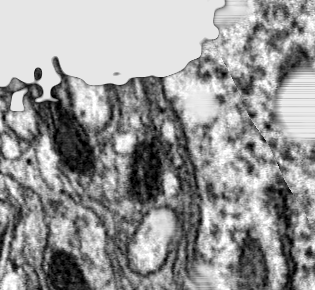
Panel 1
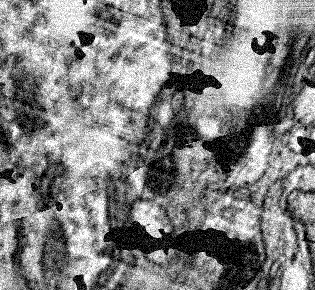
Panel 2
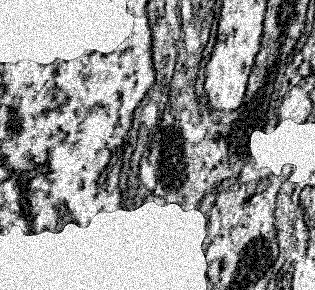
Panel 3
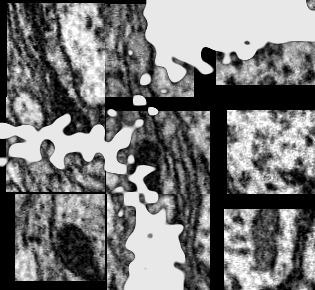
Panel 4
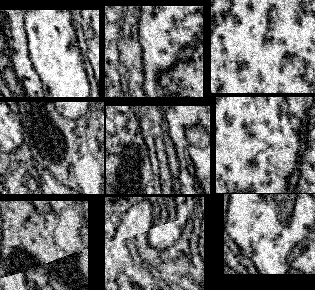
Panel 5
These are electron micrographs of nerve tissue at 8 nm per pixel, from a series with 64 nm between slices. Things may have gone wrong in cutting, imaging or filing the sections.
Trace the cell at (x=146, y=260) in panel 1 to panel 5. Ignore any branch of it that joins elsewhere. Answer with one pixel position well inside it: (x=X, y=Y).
(x=136, y=224)

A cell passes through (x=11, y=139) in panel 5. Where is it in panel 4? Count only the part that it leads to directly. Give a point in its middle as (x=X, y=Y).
(x=27, y=109)

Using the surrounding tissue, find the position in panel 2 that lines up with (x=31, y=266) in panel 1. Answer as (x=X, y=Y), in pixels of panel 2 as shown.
(x=277, y=258)

